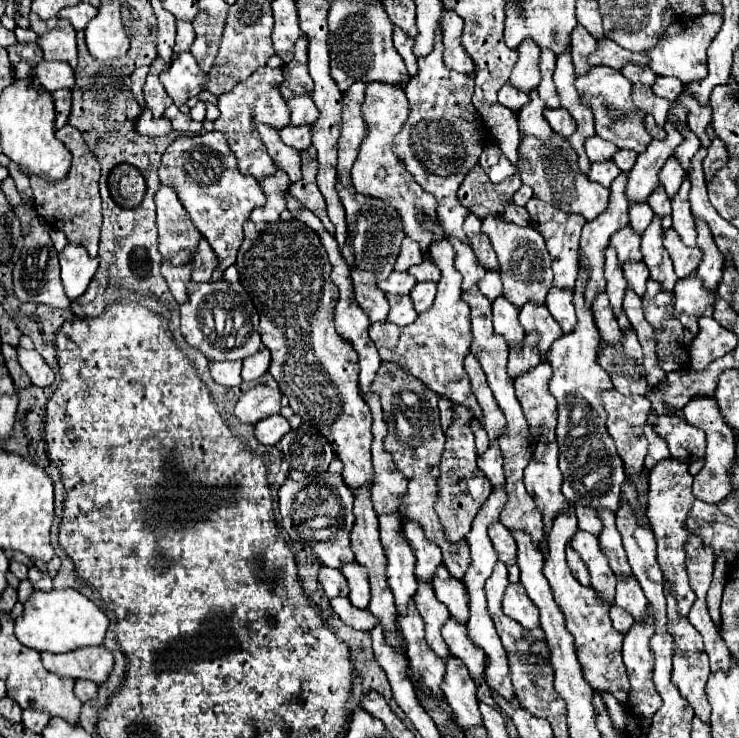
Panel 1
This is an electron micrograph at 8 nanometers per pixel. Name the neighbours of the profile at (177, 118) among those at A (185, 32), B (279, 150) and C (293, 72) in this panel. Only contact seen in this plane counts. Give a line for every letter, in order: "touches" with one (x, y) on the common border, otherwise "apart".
A: apart
B: apart
C: apart

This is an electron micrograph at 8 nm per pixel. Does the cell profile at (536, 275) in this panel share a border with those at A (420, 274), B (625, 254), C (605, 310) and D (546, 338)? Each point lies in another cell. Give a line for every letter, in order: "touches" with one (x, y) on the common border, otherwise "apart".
A: apart
B: apart
C: apart
D: touches (531, 301)

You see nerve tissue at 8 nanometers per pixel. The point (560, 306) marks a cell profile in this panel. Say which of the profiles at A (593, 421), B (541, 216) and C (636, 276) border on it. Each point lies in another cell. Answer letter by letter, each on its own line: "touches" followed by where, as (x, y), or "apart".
A: touches (575, 313)
B: touches (563, 287)
C: apart

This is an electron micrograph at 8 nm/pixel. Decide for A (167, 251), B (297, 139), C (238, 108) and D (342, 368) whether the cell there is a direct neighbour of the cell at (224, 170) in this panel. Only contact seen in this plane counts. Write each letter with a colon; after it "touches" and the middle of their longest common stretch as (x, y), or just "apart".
A: touches (183, 207)
B: apart
C: touches (234, 156)
D: touches (241, 242)

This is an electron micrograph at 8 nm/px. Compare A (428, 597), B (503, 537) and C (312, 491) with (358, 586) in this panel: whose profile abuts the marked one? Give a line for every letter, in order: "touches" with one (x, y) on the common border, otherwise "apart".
A: apart
B: apart
C: touches (346, 562)

